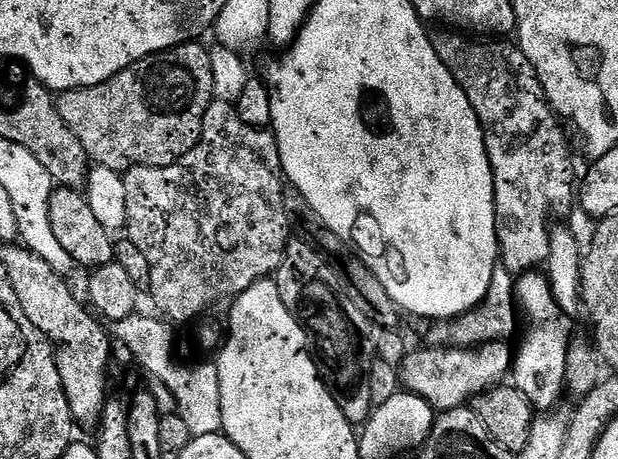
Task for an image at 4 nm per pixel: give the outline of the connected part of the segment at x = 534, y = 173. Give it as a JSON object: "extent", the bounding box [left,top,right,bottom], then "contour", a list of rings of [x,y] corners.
{"extent":[430,28,576,276],"contour":[[[446,28],[435,30],[438,31],[430,34],[432,48],[436,48],[436,56],[440,56],[444,68],[452,72],[456,84],[464,88],[464,96],[468,96],[482,130],[486,133],[484,144],[494,181],[496,236],[500,262],[513,276],[537,271],[545,263],[550,251],[550,213],[557,206],[566,206],[570,201],[573,203],[576,198],[574,162],[570,159],[570,142],[562,131],[563,123],[546,101],[546,93],[534,66],[517,45],[510,43],[509,46],[506,43],[509,41],[506,40],[475,40],[465,33],[451,32]]]}

